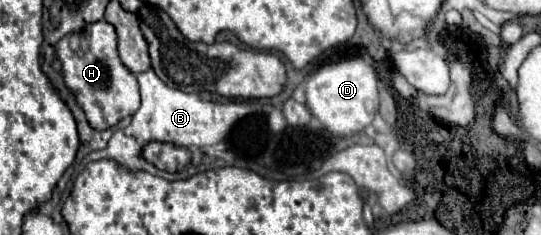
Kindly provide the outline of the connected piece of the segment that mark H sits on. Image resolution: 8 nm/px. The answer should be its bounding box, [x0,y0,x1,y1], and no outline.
[57,20,139,130]

